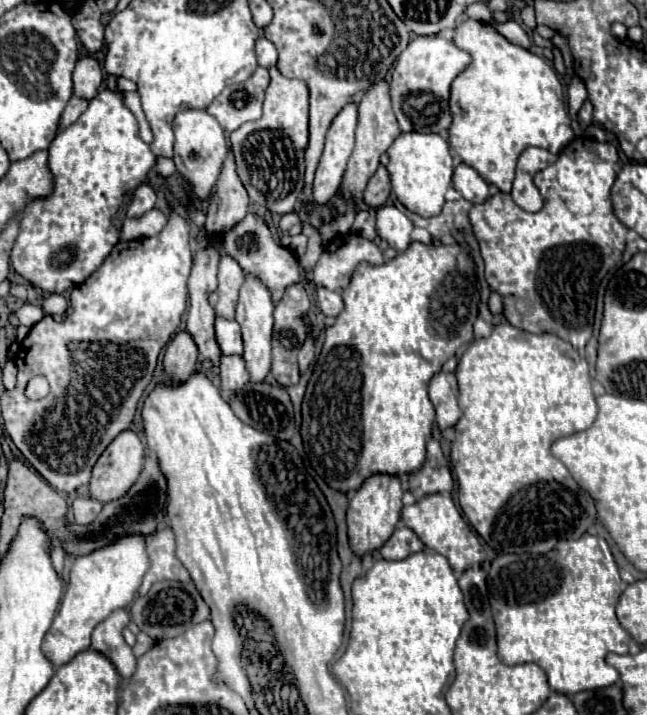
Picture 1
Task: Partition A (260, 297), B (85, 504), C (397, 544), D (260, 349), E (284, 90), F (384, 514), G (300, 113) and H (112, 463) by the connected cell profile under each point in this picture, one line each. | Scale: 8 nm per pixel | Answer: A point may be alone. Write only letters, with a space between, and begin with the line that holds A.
A D
B
C
E G
F
H

